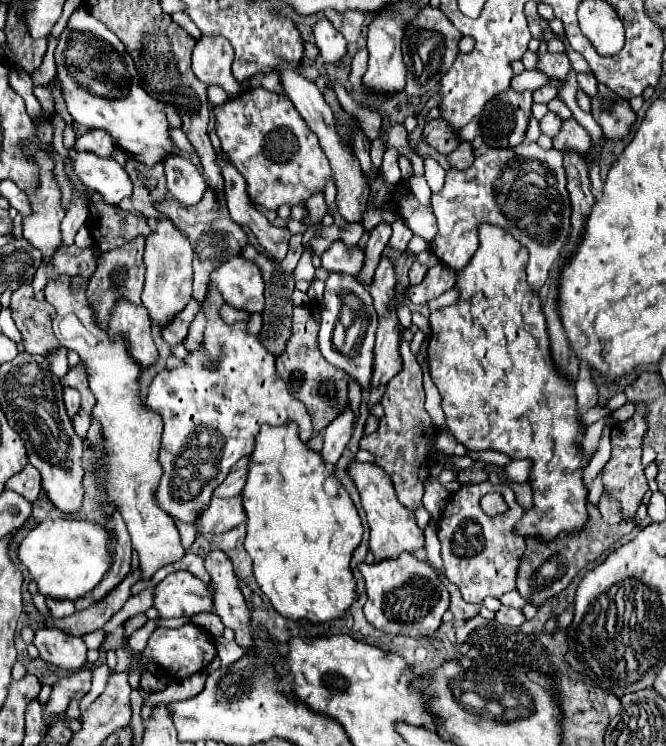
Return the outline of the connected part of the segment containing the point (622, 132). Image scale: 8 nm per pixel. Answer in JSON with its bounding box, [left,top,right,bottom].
[592,84,636,140]

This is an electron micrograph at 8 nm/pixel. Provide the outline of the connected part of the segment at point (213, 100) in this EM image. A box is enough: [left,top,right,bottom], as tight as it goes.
[208,86,228,106]

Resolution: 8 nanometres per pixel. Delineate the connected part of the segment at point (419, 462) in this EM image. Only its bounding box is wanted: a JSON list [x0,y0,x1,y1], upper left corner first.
[360,324,438,512]

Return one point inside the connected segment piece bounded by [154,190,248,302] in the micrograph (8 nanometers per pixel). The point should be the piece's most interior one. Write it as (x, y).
(215, 238)

